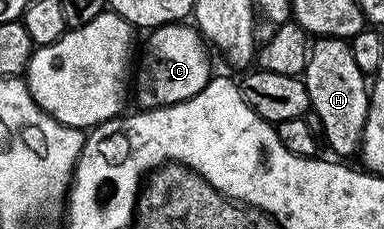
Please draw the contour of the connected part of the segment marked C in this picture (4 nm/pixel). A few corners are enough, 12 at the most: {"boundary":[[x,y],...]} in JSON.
{"boundary":[[193,25],[153,27],[132,78],[139,107],[180,104],[209,84]]}

